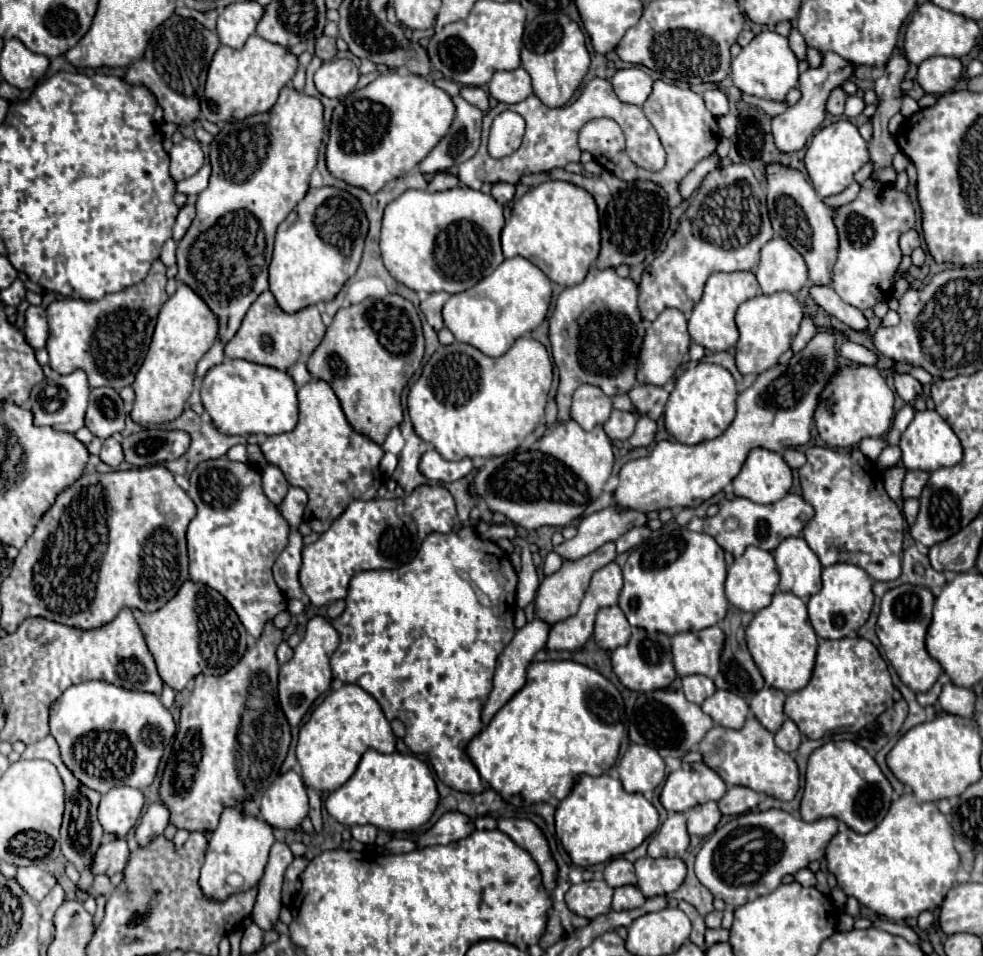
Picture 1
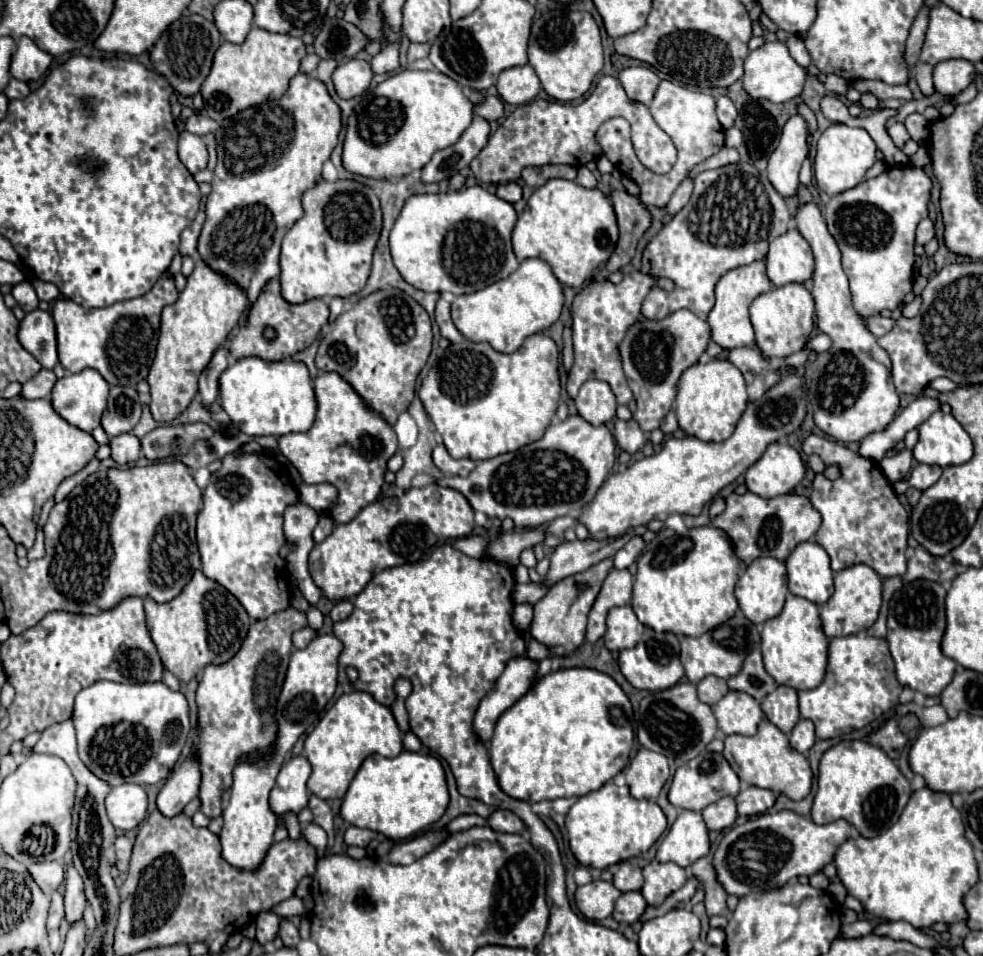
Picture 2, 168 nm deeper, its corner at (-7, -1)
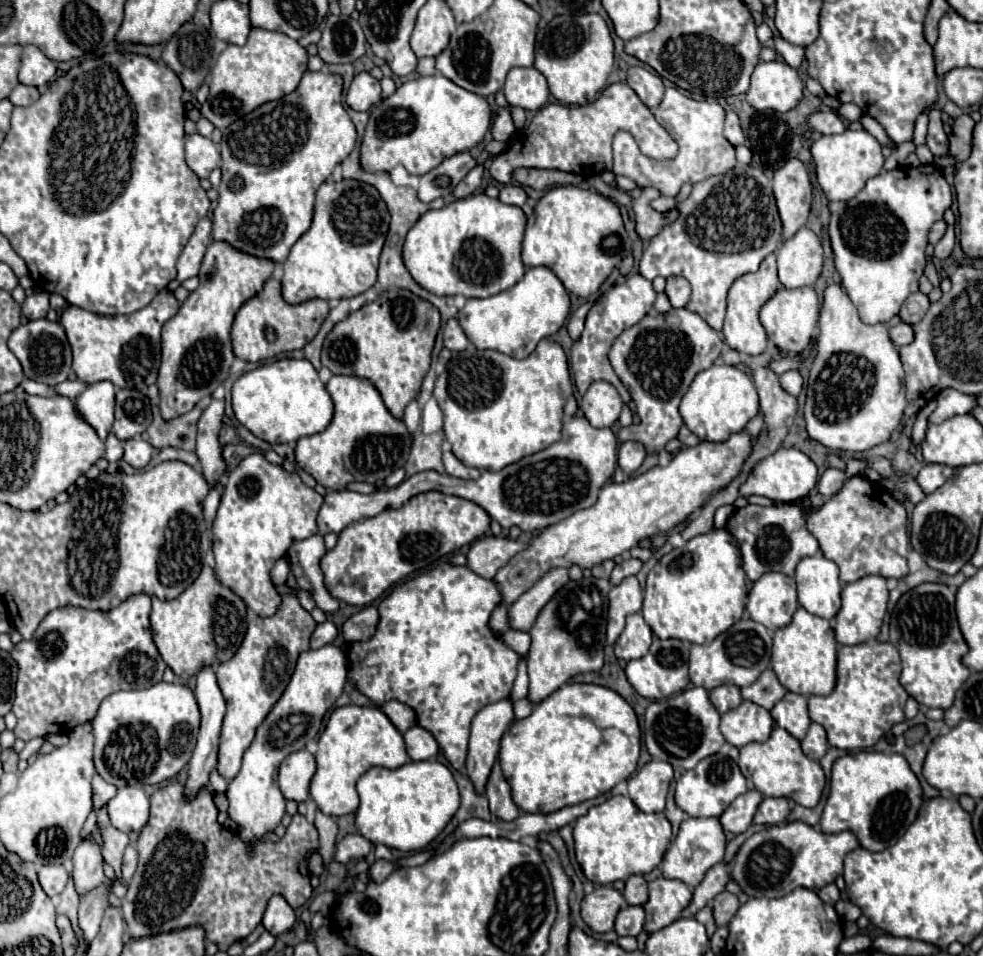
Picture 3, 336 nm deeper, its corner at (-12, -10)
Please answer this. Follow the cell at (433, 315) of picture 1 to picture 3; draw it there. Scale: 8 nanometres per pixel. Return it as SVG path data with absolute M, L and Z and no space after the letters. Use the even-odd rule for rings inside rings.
M448 319L444 327L444 347L450 351L464 351L468 347L468 339L456 319Z

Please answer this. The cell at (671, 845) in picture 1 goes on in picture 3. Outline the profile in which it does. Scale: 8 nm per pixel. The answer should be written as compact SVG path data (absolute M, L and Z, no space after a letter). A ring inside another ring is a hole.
M688 817L682 821L676 839L666 849L660 869L662 869L666 879L682 879L690 887L696 887L702 881L704 873L722 861L724 847L726 847L726 837L724 837L724 831L722 831L718 817L708 817L708 819Z

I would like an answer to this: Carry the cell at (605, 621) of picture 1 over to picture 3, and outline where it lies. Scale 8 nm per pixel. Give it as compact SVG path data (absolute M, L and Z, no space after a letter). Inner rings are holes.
M634 613L626 617L626 627L614 645L614 653L618 659L624 659L624 661L640 659L648 653L650 643L652 643L650 627L646 625L640 613Z

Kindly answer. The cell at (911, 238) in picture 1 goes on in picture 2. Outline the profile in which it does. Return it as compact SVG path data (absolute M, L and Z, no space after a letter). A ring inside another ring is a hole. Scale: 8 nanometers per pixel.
M925 218L917 228L917 244L927 244L935 236L935 224L931 218Z

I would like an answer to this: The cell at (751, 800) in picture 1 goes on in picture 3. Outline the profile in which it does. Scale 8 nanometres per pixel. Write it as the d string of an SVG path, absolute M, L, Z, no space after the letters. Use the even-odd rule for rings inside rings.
M764 797L762 803L758 805L756 815L754 815L754 823L758 823L758 825L778 825L788 817L788 813L790 813L788 799Z

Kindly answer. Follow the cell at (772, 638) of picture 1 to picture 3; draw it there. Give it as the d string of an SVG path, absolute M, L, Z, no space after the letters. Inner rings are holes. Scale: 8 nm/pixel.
M798 607L790 625L774 633L772 669L778 681L792 693L800 695L830 695L836 685L836 641L830 621Z

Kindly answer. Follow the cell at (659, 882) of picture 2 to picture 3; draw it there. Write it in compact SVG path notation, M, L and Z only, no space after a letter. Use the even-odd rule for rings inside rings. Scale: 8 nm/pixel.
M654 879L648 885L650 899L644 905L646 911L646 925L644 931L652 933L658 931L672 921L680 917L680 911L690 903L692 899L692 889L684 885L684 881L676 879Z

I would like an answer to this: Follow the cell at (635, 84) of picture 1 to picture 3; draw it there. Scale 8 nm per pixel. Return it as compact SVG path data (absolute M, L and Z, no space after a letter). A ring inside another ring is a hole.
M630 67L626 83L634 89L634 93L640 97L640 101L646 107L656 111L656 107L660 105L662 95L664 95L664 83L658 75L650 73L644 67Z

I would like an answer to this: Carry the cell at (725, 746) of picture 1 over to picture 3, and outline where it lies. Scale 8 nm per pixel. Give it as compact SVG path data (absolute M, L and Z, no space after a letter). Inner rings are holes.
M780 727L772 729L772 735L768 741L748 743L740 747L738 767L742 769L744 777L750 779L764 797L794 799L802 807L816 807L816 803L820 801L824 783L826 783L820 763L808 759L800 749L800 741Z

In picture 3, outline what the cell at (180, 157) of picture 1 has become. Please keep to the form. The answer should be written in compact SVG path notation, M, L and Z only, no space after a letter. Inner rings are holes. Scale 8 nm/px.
M200 133L186 135L186 163L188 167L200 177L206 179L218 165L220 165L220 151L218 147Z

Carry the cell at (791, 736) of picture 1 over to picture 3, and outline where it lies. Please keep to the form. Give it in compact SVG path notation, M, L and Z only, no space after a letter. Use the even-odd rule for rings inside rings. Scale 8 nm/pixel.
M812 723L806 737L800 741L802 745L802 753L808 757L808 759L814 759L814 761L820 761L824 757L824 753L828 751L828 741L826 741L826 731L822 725L818 723Z

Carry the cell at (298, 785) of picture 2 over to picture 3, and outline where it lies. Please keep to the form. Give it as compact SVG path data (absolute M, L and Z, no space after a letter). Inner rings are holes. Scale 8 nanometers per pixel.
M306 749L290 753L282 765L278 775L278 785L284 795L284 799L292 799L296 803L302 803L310 797L310 781L314 777L316 763L312 753Z

